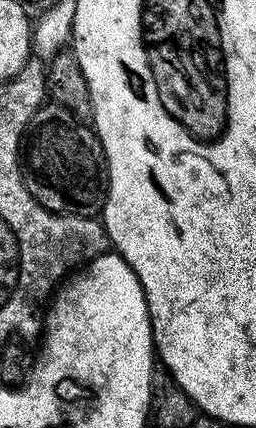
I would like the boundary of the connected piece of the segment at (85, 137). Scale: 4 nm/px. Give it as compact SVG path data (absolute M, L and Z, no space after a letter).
M49 101L33 114L29 128L25 130L23 136L21 169L31 197L35 197L35 201L39 201L39 205L43 205L48 211L53 211L56 215L90 217L102 214L105 196L109 194L109 163L105 160L101 138L88 122L78 119L66 107L60 107L58 103Z

